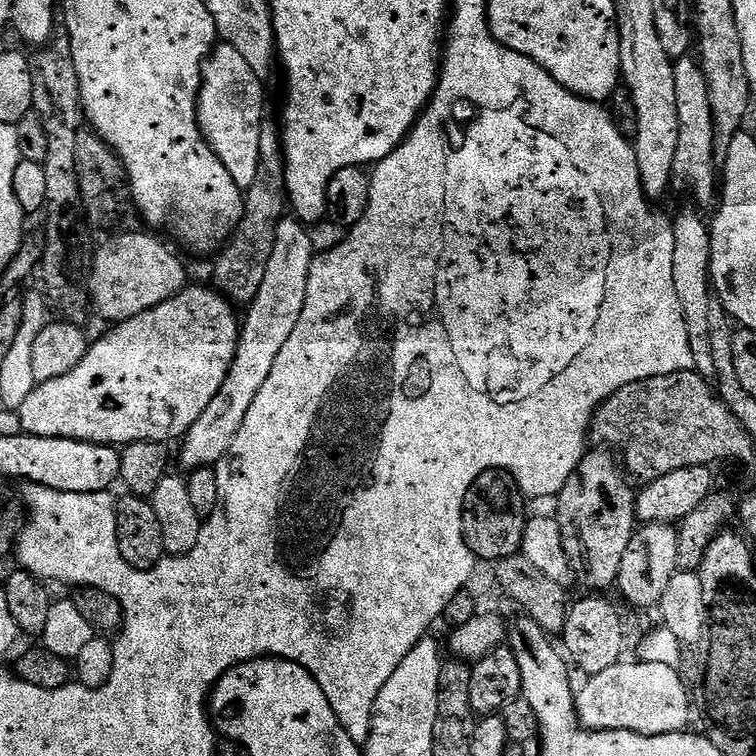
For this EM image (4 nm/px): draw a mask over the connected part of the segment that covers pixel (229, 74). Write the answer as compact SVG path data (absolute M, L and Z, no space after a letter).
M220 42L213 48L208 59L204 61L204 71L200 78L200 96L196 100L196 121L200 124L201 137L212 148L212 153L230 170L230 178L234 178L237 186L246 190L250 182L258 174L258 162L260 151L258 150L258 138L266 119L264 113L264 88L265 85L250 70L250 66L234 46Z

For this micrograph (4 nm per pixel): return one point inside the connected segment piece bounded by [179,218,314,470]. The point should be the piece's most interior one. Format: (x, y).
(273, 313)

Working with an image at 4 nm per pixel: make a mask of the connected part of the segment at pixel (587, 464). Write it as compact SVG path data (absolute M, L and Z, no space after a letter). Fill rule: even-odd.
M585 451L576 472L570 474L566 486L555 497L554 519L560 527L575 583L592 588L588 590L611 589L620 573L626 546L630 546L630 538L638 527L636 492L628 485L630 480L621 461L611 451L592 451Z

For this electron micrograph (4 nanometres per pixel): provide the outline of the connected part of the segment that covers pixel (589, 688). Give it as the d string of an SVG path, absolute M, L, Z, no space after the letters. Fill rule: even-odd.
M621 662L587 677L575 693L576 717L593 732L626 730L643 736L683 732L688 724L688 688L677 669L658 662Z

